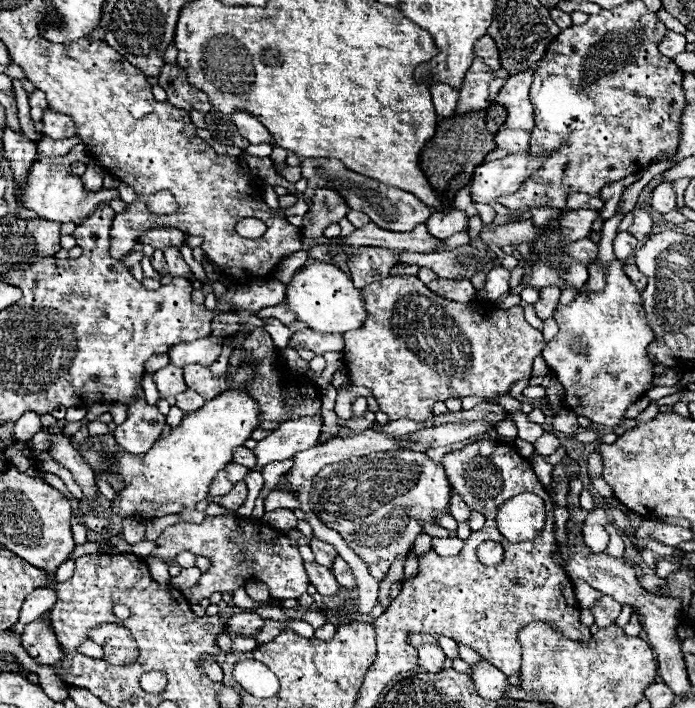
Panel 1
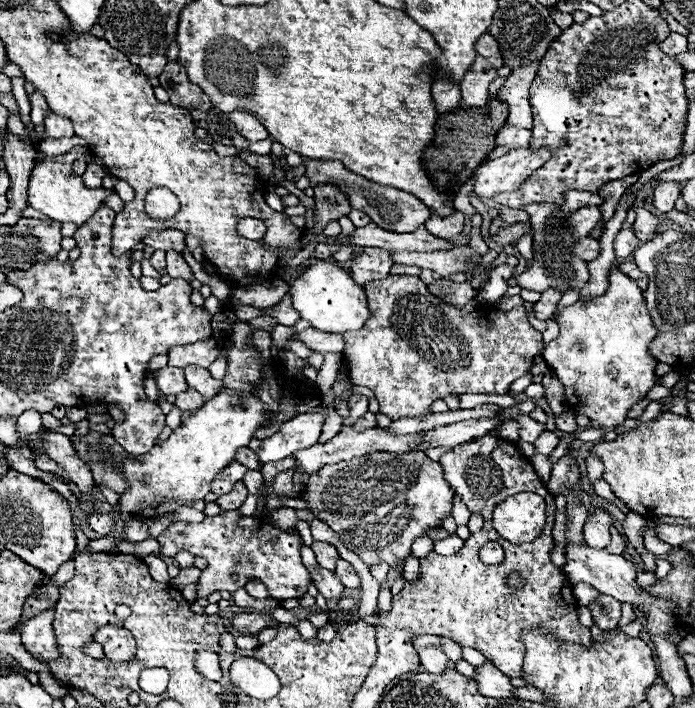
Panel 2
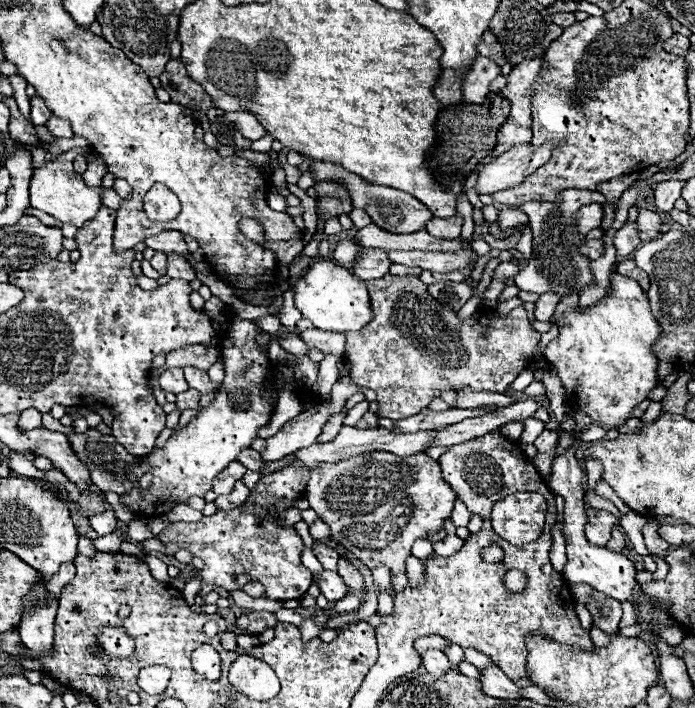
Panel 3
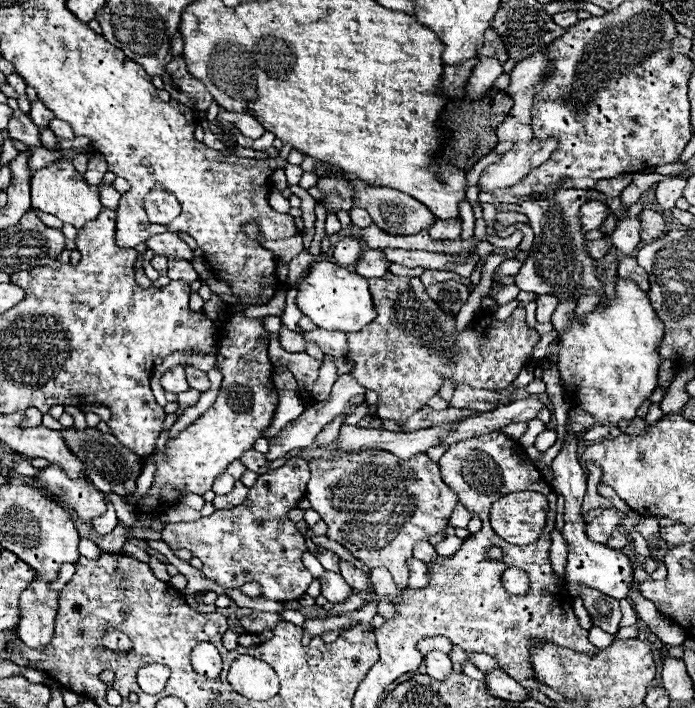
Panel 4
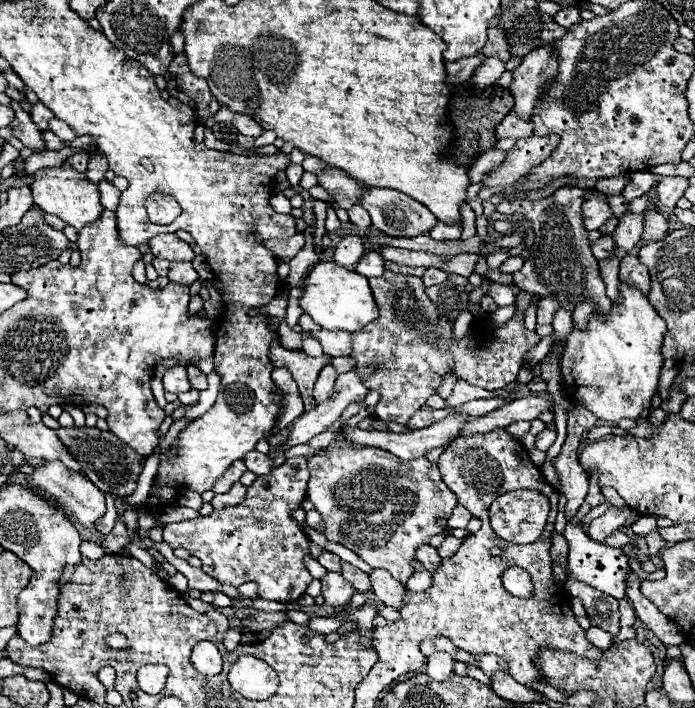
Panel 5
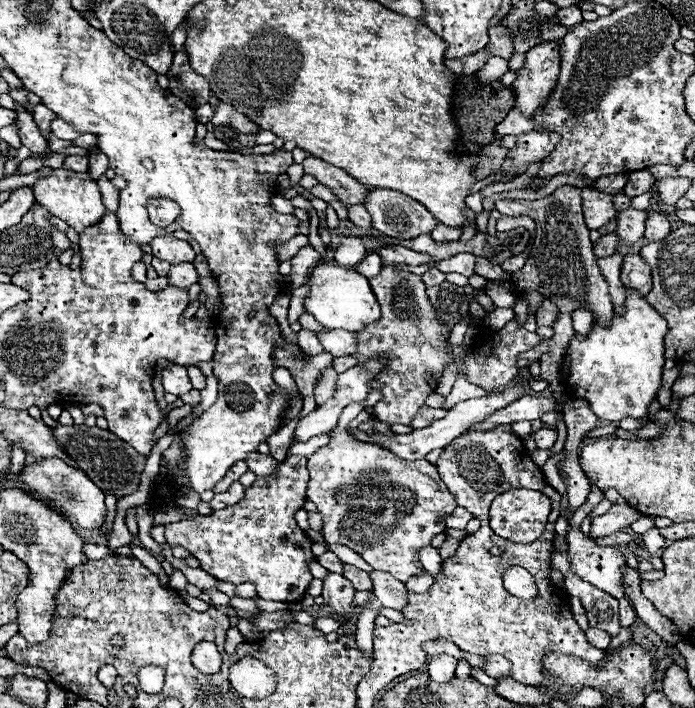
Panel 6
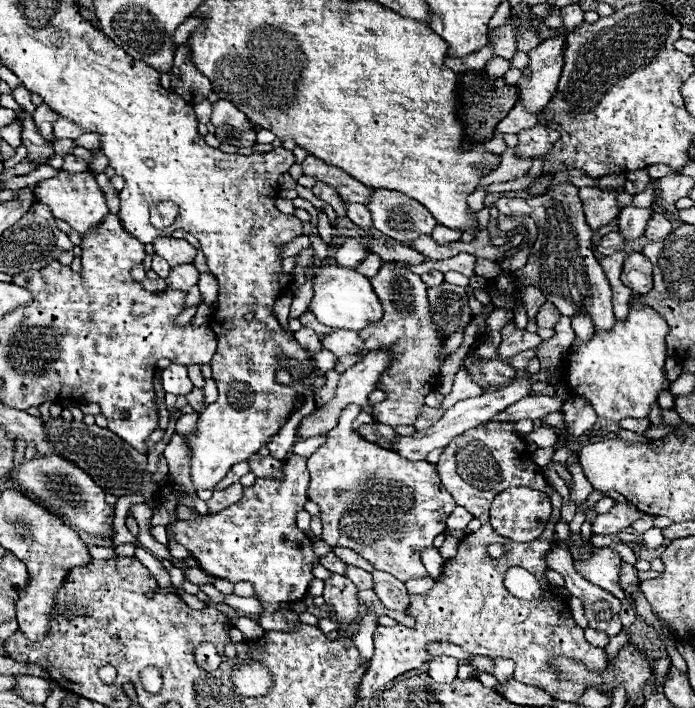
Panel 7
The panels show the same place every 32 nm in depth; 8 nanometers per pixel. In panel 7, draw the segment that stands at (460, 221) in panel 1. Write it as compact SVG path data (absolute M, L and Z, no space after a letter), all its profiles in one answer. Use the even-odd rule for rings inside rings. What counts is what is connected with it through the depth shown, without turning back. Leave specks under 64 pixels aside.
M436 226L436 228L434 228L434 234L432 234L432 238L434 238L438 244L458 242L460 236L462 236L462 234L460 234L458 230L446 230L446 226Z

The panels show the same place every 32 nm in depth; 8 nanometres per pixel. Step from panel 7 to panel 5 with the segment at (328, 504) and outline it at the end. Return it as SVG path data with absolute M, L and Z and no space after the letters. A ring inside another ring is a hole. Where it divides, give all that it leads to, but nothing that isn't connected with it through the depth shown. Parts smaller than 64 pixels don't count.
M352 402L340 416L340 430L334 440L322 448L318 454L308 458L308 500L316 506L324 520L324 536L330 542L338 542L352 552L356 552L368 566L388 570L398 582L406 584L408 578L414 574L412 562L416 560L416 550L422 544L428 544L432 536L442 534L446 530L446 522L456 508L456 498L442 482L438 474L438 466L426 458L418 458L418 462L402 462L402 458L378 450L374 446L352 446L344 438L344 428L352 416L358 414L362 404Z

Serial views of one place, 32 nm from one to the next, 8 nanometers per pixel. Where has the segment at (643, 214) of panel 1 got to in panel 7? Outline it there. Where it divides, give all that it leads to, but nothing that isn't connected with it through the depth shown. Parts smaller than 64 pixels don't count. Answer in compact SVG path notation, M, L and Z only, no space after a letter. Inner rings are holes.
M654 214L654 216L650 218L648 226L646 226L646 238L650 238L650 240L662 240L662 238L666 238L670 232L672 232L670 222L668 222L664 216L660 216L660 214Z

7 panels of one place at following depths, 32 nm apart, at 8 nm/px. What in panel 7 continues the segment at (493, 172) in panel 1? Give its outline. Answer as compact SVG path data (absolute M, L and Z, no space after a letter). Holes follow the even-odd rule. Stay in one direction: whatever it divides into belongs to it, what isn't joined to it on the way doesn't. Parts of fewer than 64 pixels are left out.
M536 124L534 128L522 130L518 134L518 146L516 146L516 154L518 156L544 156L550 152L550 146L560 138L560 134L552 128L548 128L546 124Z

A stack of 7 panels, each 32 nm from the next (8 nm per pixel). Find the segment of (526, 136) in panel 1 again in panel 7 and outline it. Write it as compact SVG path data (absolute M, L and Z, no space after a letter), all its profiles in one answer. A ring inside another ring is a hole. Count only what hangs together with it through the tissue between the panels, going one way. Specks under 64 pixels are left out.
M520 102L510 110L510 114L498 124L498 130L504 134L518 134L520 130L526 130L538 122L538 114L528 112Z

